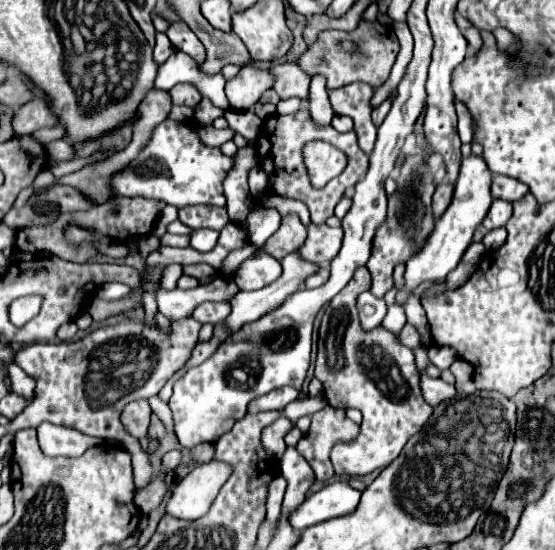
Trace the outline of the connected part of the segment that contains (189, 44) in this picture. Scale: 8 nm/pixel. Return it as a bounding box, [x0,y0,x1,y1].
[166,20,206,64]

